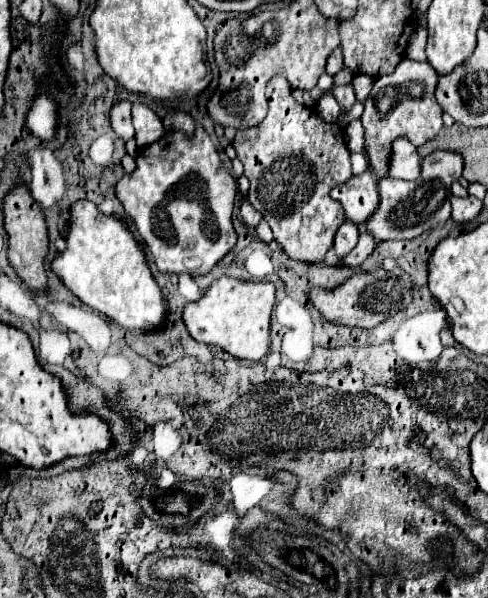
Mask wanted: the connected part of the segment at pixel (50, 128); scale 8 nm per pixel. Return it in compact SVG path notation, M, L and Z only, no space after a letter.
M39 94L27 116L27 128L41 140L51 140L57 128L57 104L51 94Z

